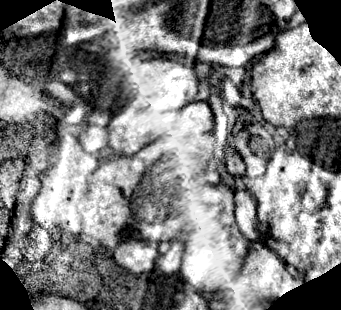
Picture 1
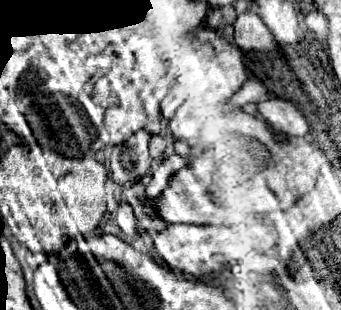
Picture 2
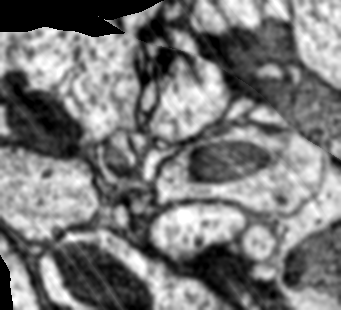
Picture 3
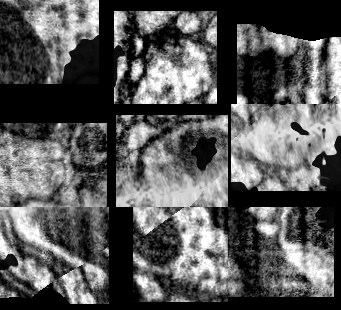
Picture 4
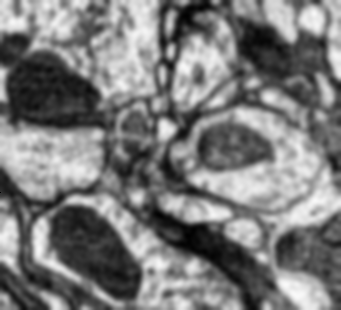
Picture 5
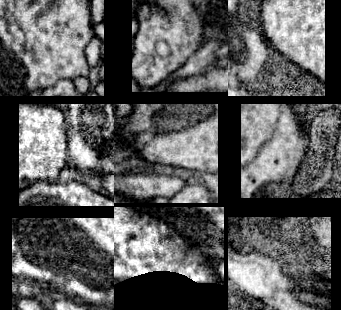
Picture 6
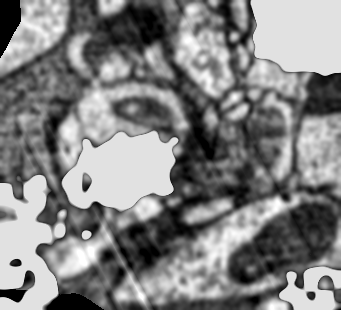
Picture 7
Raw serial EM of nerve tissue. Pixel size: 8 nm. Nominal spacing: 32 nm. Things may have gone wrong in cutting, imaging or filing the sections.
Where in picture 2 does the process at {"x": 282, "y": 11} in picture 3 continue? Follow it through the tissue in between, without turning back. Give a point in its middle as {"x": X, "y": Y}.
{"x": 314, "y": 21}

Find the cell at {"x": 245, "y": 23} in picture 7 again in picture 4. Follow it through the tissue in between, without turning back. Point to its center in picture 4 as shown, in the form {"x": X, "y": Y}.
{"x": 140, "y": 44}

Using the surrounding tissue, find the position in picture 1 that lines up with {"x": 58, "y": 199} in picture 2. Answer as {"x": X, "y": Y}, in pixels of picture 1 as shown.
{"x": 299, "y": 78}

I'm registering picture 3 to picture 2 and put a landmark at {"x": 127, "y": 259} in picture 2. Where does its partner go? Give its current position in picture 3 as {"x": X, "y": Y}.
{"x": 115, "y": 251}

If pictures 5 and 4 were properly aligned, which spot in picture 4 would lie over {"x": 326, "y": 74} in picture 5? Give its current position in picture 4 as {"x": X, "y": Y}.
{"x": 314, "y": 86}

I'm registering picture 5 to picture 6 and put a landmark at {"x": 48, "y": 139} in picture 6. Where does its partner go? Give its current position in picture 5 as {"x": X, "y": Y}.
{"x": 85, "y": 154}

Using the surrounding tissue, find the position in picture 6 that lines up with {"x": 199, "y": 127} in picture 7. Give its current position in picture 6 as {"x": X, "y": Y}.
{"x": 134, "y": 123}

